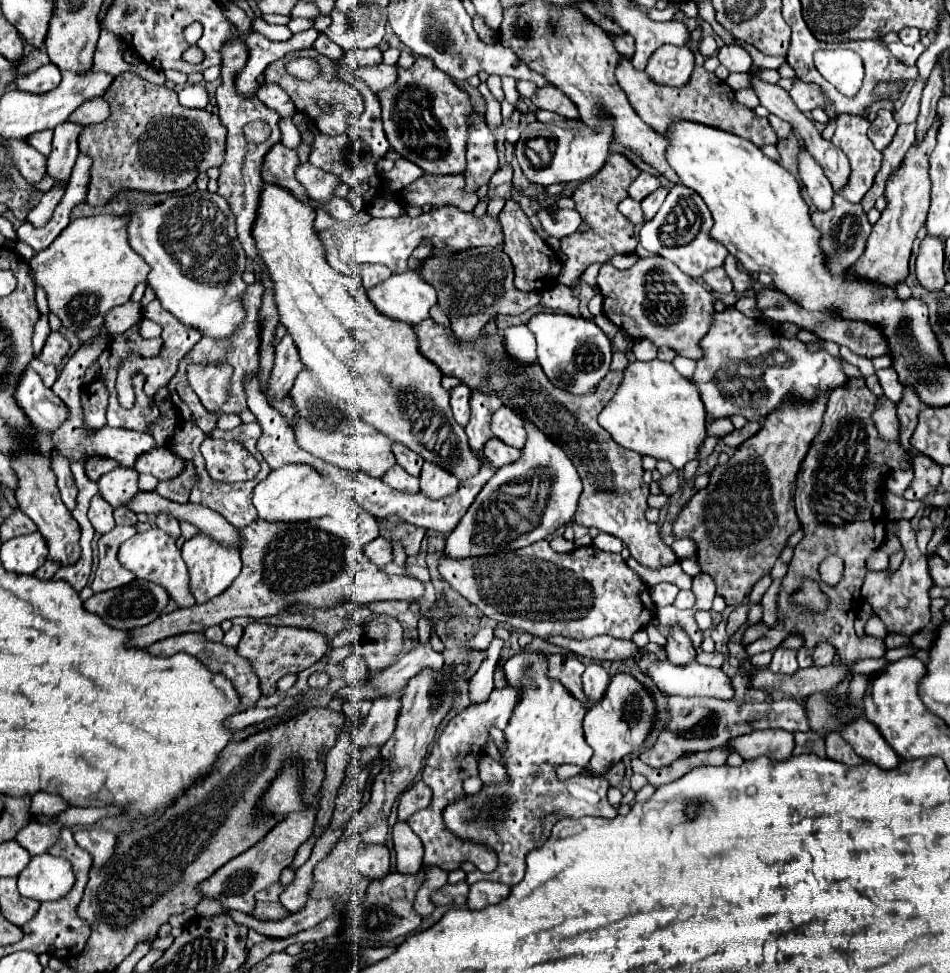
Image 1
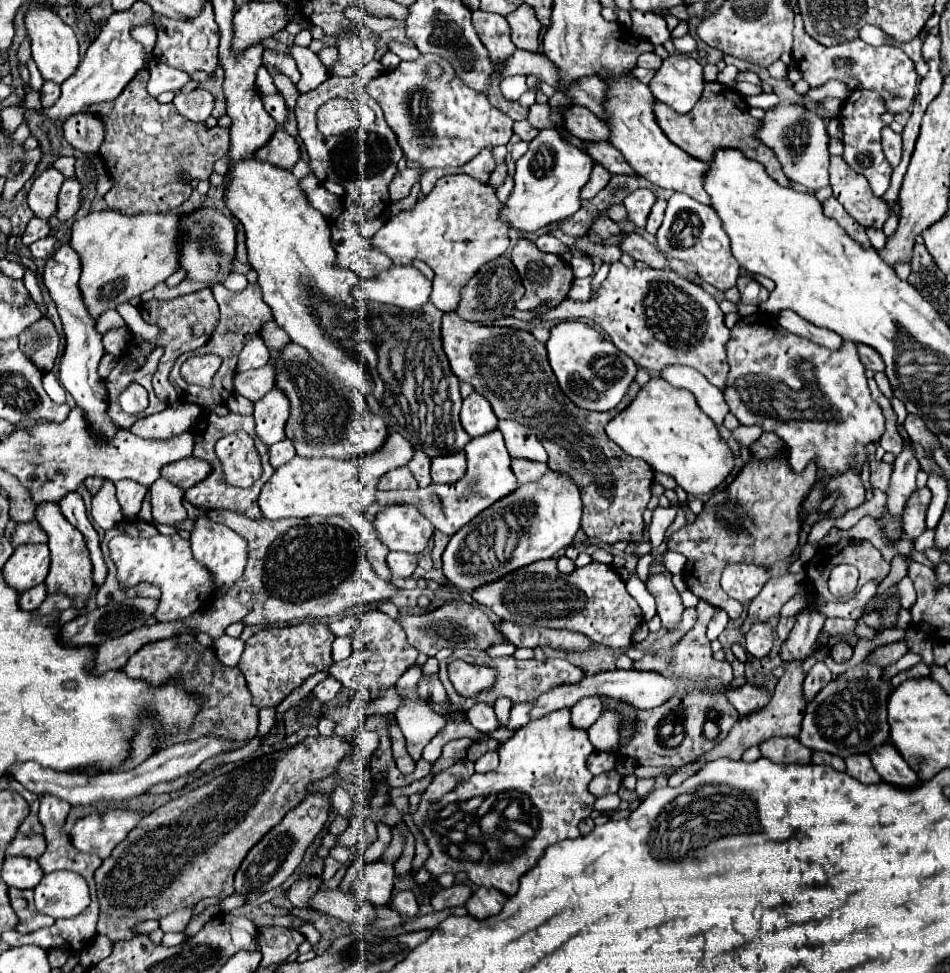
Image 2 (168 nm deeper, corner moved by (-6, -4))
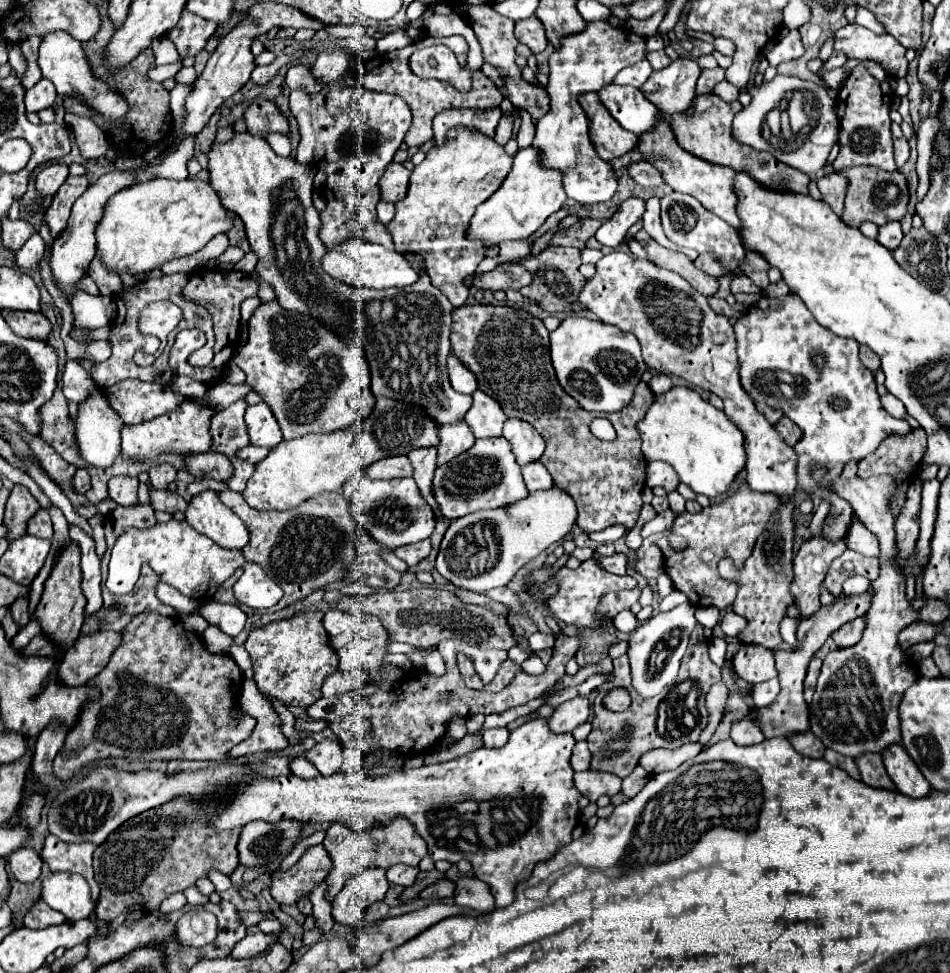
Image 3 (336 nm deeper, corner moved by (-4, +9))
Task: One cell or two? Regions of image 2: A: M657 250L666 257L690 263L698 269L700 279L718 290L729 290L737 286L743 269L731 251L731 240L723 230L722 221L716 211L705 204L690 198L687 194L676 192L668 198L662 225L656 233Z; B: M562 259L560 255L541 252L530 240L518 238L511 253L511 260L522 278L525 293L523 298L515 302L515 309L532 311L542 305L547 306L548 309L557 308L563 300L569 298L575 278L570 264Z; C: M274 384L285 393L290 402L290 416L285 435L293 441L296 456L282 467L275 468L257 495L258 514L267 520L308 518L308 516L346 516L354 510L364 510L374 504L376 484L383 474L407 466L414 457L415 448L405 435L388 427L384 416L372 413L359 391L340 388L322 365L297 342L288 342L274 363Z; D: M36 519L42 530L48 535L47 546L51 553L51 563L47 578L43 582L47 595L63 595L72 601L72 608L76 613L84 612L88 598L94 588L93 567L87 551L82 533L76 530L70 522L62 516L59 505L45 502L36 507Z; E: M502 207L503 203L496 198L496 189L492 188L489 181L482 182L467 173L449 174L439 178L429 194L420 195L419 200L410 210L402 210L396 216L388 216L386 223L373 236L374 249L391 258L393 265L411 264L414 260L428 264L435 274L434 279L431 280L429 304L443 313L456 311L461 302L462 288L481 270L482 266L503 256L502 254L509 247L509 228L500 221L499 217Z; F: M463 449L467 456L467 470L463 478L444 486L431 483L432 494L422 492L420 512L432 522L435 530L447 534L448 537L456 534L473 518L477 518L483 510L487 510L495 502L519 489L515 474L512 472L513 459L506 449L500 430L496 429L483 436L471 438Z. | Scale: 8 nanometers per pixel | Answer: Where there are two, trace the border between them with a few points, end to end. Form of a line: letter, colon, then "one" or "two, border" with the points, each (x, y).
A: one
B: one
C: two, border (388, 427), (384, 443), (375, 452), (365, 452), (348, 459), (296, 455)
D: one
E: one
F: one

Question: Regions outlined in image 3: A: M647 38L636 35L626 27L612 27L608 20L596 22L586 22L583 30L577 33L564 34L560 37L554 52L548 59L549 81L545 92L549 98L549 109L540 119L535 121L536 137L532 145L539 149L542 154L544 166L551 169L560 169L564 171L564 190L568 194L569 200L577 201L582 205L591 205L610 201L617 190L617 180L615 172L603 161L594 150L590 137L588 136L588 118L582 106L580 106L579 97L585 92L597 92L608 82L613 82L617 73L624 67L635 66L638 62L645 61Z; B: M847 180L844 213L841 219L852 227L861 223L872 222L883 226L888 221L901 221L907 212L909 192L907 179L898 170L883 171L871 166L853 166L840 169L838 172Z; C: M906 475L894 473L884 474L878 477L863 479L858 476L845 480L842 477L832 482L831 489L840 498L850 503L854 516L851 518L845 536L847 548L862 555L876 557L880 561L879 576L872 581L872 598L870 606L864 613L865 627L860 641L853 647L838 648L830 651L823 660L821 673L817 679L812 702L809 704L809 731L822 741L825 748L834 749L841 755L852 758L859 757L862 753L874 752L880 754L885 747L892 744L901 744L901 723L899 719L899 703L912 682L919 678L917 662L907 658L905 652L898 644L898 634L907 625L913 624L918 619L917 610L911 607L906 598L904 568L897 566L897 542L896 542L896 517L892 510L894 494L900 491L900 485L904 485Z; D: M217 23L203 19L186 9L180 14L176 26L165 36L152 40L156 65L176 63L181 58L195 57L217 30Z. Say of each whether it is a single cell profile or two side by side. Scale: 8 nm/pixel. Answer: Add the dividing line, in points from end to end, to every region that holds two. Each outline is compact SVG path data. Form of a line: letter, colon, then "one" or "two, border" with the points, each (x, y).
A: one
B: one
C: two, border (854, 515), (874, 535), (878, 544), (878, 557)
D: two, border (164, 38), (172, 44), (181, 57)

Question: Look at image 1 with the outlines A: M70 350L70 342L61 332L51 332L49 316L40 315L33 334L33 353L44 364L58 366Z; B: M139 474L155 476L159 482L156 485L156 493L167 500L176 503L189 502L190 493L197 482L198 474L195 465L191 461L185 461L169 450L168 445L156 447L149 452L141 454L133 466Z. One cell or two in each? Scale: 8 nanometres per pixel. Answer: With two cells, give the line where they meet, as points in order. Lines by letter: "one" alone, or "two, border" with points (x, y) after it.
A: two, border (51, 332), (43, 344), (36, 356)
B: two, border (182, 459), (183, 467), (179, 473), (169, 479), (159, 481)

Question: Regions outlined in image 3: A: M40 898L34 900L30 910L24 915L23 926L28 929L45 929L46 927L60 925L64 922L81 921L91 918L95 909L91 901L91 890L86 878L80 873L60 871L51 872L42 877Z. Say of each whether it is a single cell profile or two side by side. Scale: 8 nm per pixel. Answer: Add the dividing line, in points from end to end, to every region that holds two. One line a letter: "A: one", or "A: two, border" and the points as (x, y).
A: two, border (40, 898), (52, 908), (59, 910), (66, 919)

